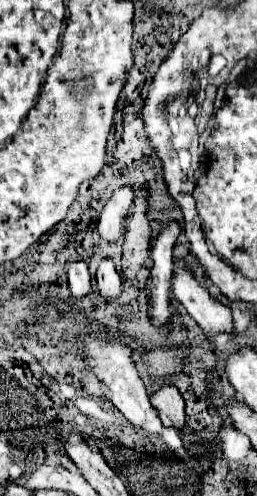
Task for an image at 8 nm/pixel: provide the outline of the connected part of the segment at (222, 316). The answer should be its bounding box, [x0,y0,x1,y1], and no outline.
[171,262,235,340]

